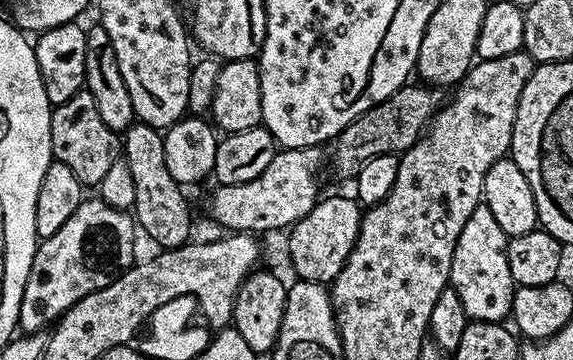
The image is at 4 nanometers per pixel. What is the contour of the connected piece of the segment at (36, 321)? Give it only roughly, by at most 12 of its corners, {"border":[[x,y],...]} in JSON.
{"border":[[84,198],[38,241],[18,331],[42,333],[136,263],[136,221]]}

